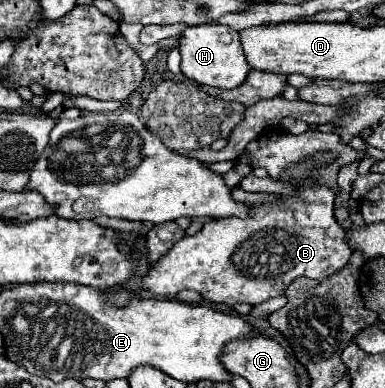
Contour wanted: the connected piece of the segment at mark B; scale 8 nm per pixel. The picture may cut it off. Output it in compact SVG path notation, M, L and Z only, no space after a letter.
M299 186L299 196L285 196L283 202L257 204L247 218L209 220L195 236L185 236L163 254L141 278L139 290L115 286L101 290L105 302L121 308L131 298L149 292L153 296L175 296L181 290L197 290L203 300L227 306L257 306L269 298L283 296L287 286L299 278L327 278L347 264L351 248L333 214L335 194L325 186Z

